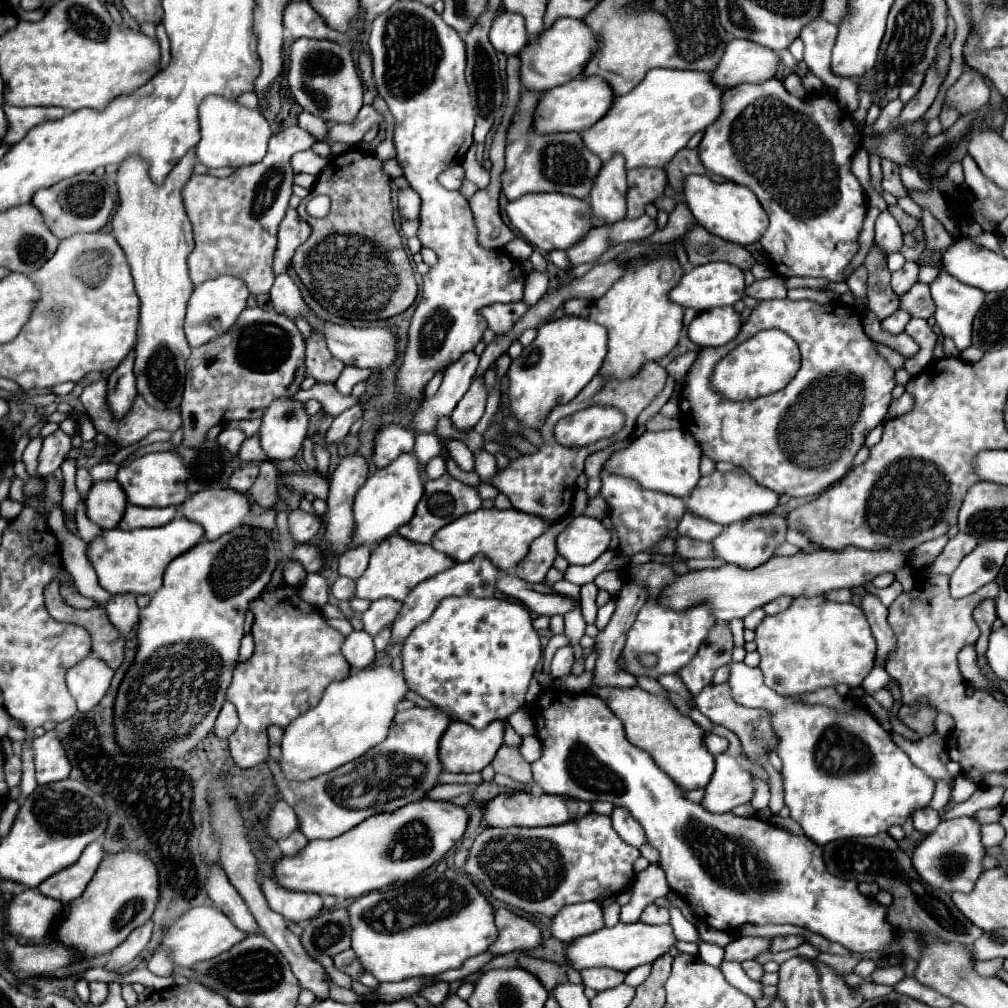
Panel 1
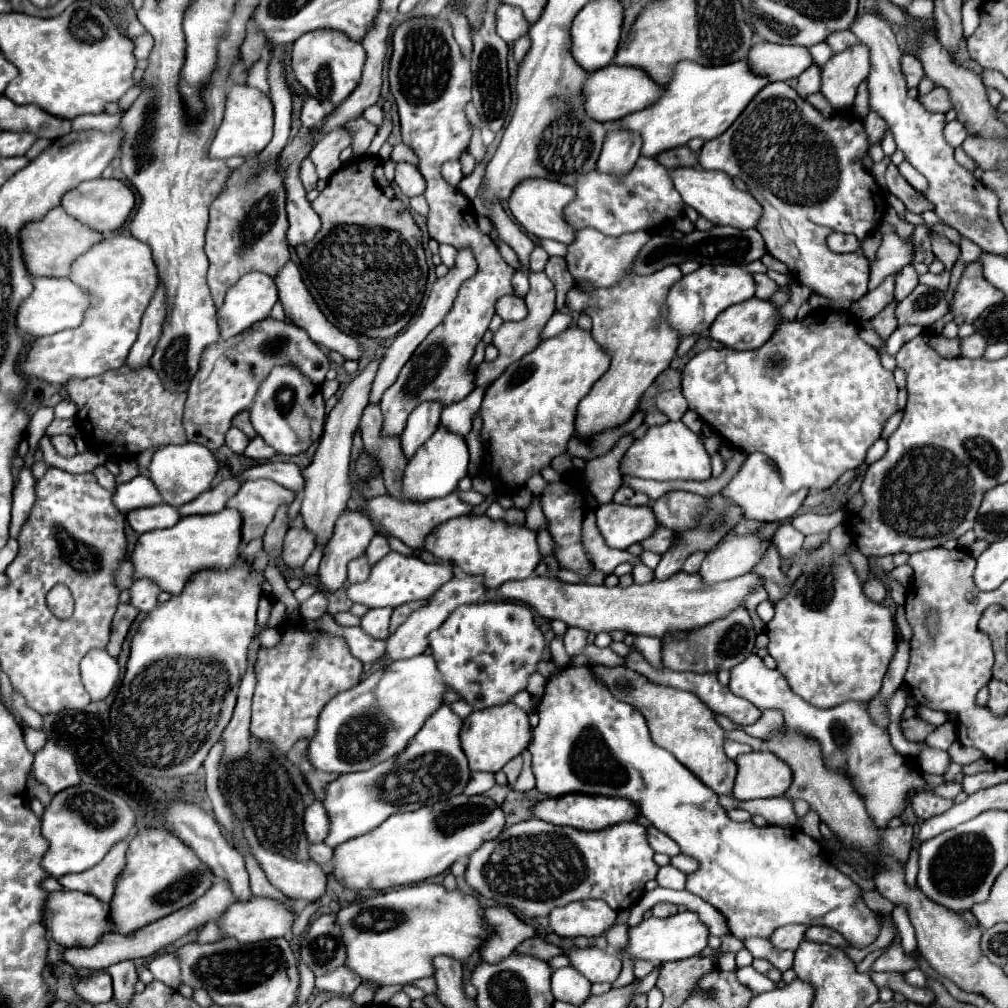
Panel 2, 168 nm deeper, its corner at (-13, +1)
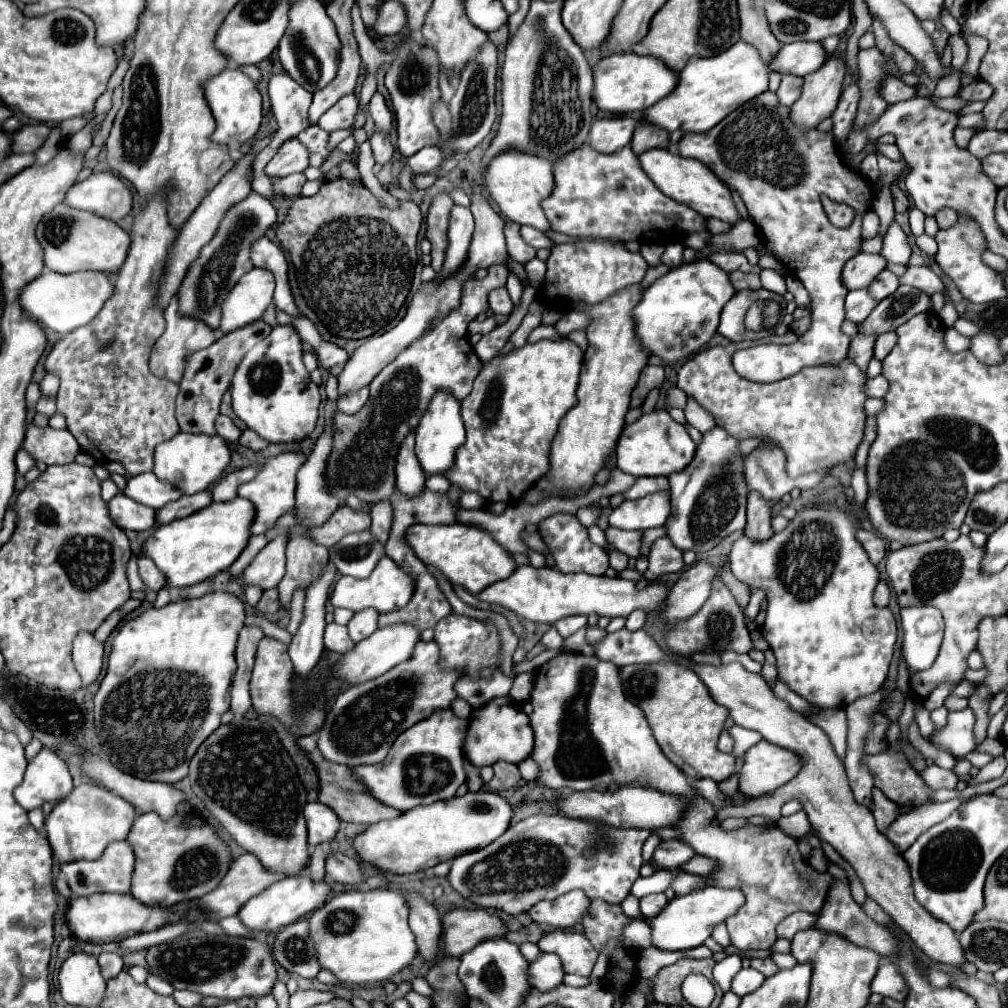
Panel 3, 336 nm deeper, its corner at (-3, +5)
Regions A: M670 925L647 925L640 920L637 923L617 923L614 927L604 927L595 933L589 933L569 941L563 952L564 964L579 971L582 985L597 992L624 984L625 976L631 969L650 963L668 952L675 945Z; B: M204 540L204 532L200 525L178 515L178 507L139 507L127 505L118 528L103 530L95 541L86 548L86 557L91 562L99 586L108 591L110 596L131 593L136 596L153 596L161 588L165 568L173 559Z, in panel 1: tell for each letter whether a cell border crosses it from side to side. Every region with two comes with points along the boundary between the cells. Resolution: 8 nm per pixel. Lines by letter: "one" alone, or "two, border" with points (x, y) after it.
A: two, border (579, 971), (582, 968), (593, 966), (607, 966), (621, 970), (625, 974)
B: two, border (177, 514), (172, 521), (159, 527), (133, 528), (130, 530), (118, 528)

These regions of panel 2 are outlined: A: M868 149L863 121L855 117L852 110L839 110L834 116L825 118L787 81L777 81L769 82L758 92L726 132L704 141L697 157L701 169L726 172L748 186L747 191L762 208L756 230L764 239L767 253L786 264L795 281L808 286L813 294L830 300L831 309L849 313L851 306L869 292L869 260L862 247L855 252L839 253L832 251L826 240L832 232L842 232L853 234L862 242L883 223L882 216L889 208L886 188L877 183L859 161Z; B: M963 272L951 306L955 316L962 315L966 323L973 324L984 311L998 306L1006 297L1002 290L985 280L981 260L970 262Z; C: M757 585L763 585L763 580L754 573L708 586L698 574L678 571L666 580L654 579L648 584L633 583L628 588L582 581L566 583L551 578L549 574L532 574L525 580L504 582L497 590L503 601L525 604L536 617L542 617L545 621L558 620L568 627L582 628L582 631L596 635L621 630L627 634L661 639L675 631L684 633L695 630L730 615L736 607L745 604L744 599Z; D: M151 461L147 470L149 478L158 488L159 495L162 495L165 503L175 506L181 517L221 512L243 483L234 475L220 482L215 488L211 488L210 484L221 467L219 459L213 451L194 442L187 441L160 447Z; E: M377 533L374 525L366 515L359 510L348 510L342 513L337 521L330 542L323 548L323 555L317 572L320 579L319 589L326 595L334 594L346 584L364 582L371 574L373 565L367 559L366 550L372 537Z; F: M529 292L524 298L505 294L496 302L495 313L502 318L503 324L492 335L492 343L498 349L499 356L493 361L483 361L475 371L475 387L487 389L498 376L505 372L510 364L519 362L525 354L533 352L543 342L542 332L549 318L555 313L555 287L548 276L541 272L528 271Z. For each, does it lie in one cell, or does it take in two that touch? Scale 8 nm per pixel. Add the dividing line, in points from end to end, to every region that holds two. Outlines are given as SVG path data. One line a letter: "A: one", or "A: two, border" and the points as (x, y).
A: one
B: one
C: one
D: two, border (211, 488), (207, 488), (177, 509)
E: two, border (365, 553), (358, 555), (347, 565), (347, 583)
F: two, border (524, 298), (527, 310), (525, 317), (518, 321), (504, 321)

